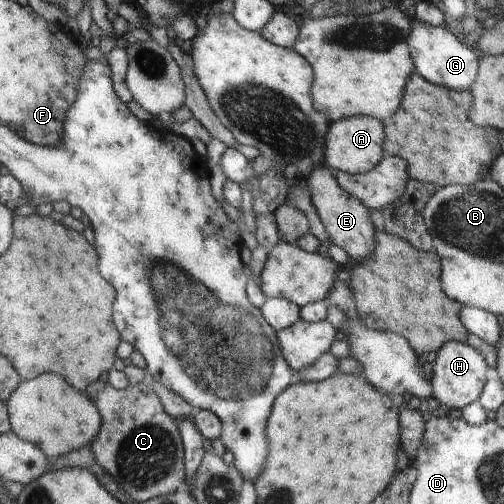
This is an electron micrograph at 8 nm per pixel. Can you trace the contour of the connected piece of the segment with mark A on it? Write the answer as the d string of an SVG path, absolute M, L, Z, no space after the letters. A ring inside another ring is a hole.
M357 116L332 121L325 136L324 164L333 172L364 174L381 161L384 156L382 144L384 144L384 126L376 118Z

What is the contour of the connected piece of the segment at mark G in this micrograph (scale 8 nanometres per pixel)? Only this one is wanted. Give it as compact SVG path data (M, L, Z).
M412 18L406 44L414 63L415 72L428 82L457 91L470 90L477 75L479 58L476 57L474 48L463 44L460 38L445 26L434 27Z

